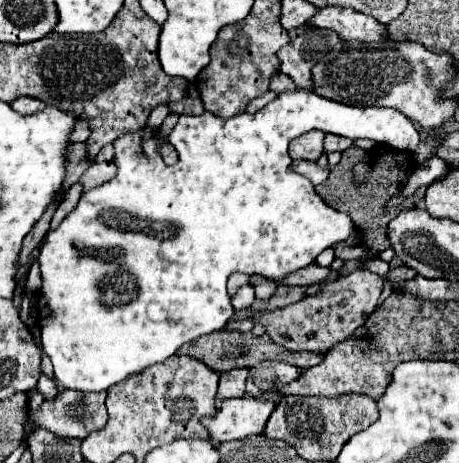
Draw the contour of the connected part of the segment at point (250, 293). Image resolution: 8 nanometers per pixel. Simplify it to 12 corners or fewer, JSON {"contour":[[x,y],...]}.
{"contour":[[242,285],[232,297],[236,311],[250,307],[254,287]]}

